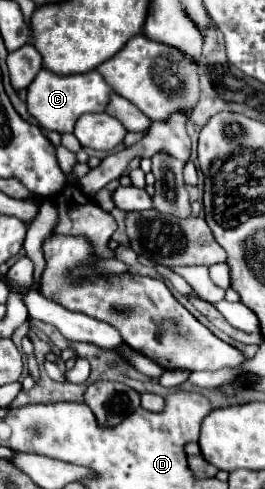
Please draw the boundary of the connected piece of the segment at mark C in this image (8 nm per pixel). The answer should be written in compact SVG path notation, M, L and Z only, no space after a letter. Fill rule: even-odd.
M41 69L35 81L27 89L27 109L43 129L57 131L57 133L73 133L69 129L75 127L75 121L83 113L105 111L111 93L113 89L105 83L101 73L95 69L87 73L77 73L77 75L55 75L47 69Z

